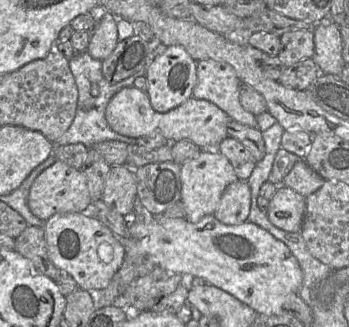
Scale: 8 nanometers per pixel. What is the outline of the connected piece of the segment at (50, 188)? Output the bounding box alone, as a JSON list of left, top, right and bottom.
[28,160,91,222]

